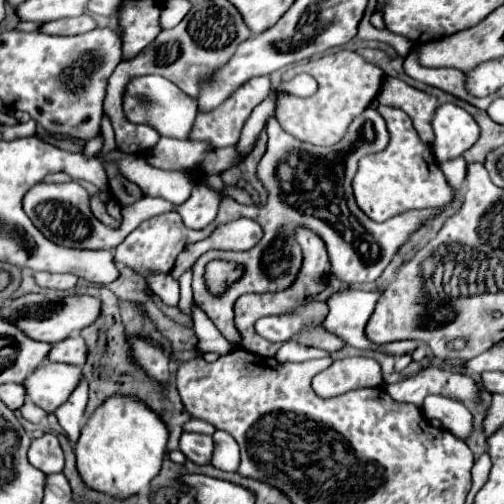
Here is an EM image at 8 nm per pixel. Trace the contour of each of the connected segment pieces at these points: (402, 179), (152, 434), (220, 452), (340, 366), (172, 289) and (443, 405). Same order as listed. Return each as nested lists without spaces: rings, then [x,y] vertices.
[[[379,106],[379,114],[385,118],[391,140],[379,154],[369,154],[359,162],[359,170],[353,178],[353,192],[359,208],[375,222],[385,222],[391,216],[407,210],[439,208],[453,200],[453,190],[447,184],[433,152],[431,144],[423,144],[411,124],[411,118],[397,108]]]
[[[113,394],[89,416],[81,430],[75,446],[77,470],[87,486],[115,498],[127,498],[149,488],[149,482],[161,468],[167,440],[167,424],[155,410],[139,398]]]
[[[217,430],[213,434],[215,440],[215,454],[213,454],[213,466],[235,472],[239,468],[239,444],[235,444],[235,438],[229,432]]]
[[[363,356],[335,360],[327,370],[313,378],[315,392],[321,398],[335,398],[355,388],[375,388],[381,384],[381,366],[373,358]]]
[[[150,274],[144,279],[146,285],[169,306],[178,306],[180,300],[179,283],[168,274]]]
[[[427,396],[427,400],[423,402],[423,412],[427,418],[439,418],[443,428],[453,432],[461,440],[471,434],[471,414],[459,400],[445,396]]]

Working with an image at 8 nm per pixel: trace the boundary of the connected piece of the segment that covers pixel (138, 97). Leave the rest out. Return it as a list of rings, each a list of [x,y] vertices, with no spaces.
[[[141,76],[131,80],[131,84],[127,86],[127,94],[123,98],[123,110],[127,118],[135,124],[151,124],[151,128],[155,128],[161,136],[187,140],[197,116],[197,102],[185,96],[183,90],[179,90],[173,82],[162,76]]]

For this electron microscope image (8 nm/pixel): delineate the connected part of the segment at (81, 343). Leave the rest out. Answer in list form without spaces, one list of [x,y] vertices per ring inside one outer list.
[[[81,336],[77,338],[69,338],[63,340],[59,344],[53,344],[53,354],[49,356],[53,362],[61,362],[67,364],[75,364],[75,366],[83,366],[87,360],[87,344]]]

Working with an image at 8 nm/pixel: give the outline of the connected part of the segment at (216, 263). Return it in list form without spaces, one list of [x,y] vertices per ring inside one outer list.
[[[213,260],[207,264],[207,284],[213,294],[223,292],[231,282],[235,282],[241,276],[241,266],[233,262],[223,262],[223,260]]]

